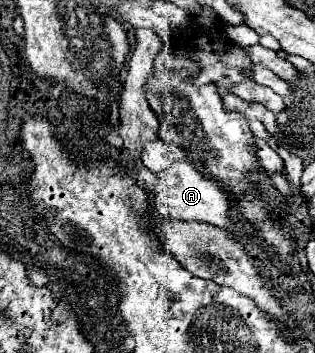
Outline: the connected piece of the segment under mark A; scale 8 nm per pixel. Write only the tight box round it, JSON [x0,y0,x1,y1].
[154,160,232,228]

